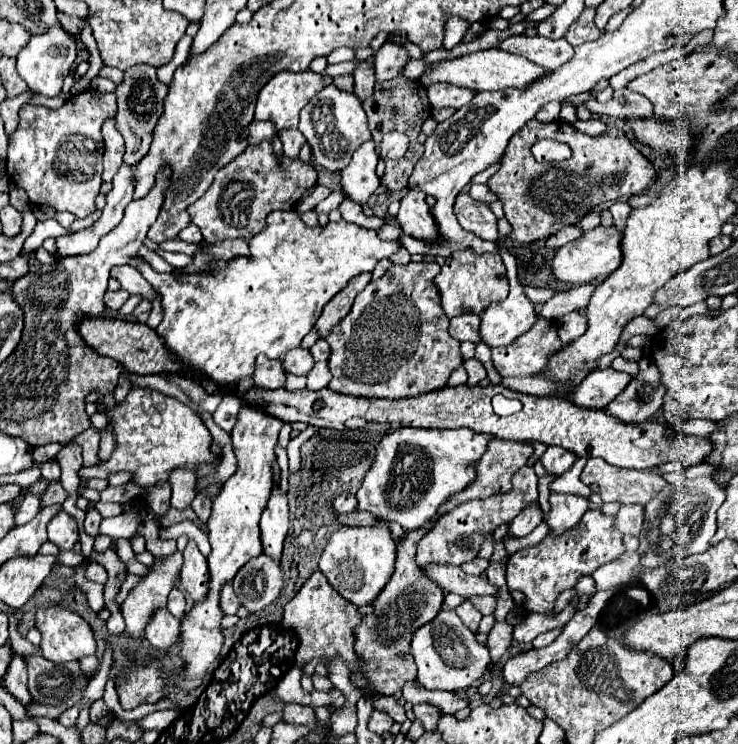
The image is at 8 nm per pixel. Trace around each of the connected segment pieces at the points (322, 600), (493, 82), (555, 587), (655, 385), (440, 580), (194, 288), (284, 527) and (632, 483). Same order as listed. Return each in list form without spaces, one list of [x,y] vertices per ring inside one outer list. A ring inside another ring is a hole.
[[[316,570],[298,594],[284,606],[284,620],[282,626],[294,630],[298,634],[300,646],[296,650],[296,666],[302,662],[310,662],[312,658],[344,658],[352,668],[358,666],[358,656],[354,652],[354,626],[360,624],[362,614],[356,610],[352,602],[342,598],[326,580],[326,576]]]
[[[490,48],[490,50],[480,50],[480,52],[472,52],[468,56],[462,58],[454,58],[454,60],[444,60],[438,62],[436,66],[432,66],[432,70],[428,70],[422,78],[420,84],[422,86],[430,86],[434,82],[450,82],[456,86],[464,86],[470,90],[504,90],[504,88],[526,88],[530,86],[530,82],[536,82],[538,78],[544,78],[546,74],[550,74],[550,70],[522,58],[522,56],[514,56],[508,52],[502,52],[498,48]]]
[[[588,510],[578,526],[564,532],[562,536],[554,538],[552,534],[548,534],[538,546],[519,550],[512,555],[506,569],[506,582],[510,591],[524,592],[524,610],[528,614],[540,612],[552,616],[550,610],[562,590],[574,588],[580,576],[592,574],[600,566],[616,560],[620,554],[624,554],[624,550],[626,548],[622,544],[622,534],[614,528],[614,516],[604,516],[598,510]]]
[[[644,356],[638,366],[638,376],[632,378],[624,392],[618,394],[614,402],[604,408],[608,414],[630,424],[650,420],[662,408],[666,390],[662,388],[658,366],[654,366],[654,360],[650,356]]]
[[[430,564],[430,566],[424,566],[424,570],[446,592],[456,592],[464,598],[470,598],[470,596],[498,596],[496,586],[486,582],[482,576],[464,574],[464,570],[458,568],[458,566]]]
[[[290,210],[290,212],[272,212],[268,218],[266,218],[266,228],[254,236],[250,240],[250,256],[248,258],[234,258],[228,262],[228,266],[224,270],[210,270],[208,274],[192,274],[192,276],[182,276],[182,278],[174,278],[172,274],[158,274],[150,268],[148,262],[142,262],[138,256],[132,256],[130,258],[130,266],[134,266],[150,284],[154,290],[158,290],[162,294],[162,308],[164,308],[164,320],[156,326],[156,334],[158,336],[164,336],[166,338],[166,346],[176,352],[178,360],[182,360],[188,368],[194,368],[194,370],[200,370],[202,374],[206,374],[208,378],[212,378],[216,384],[236,384],[238,378],[242,376],[252,376],[254,372],[254,360],[258,354],[268,354],[270,358],[280,358],[282,354],[286,354],[288,350],[300,346],[300,340],[314,328],[314,322],[318,320],[318,316],[322,314],[322,308],[324,304],[334,296],[338,294],[342,288],[348,286],[348,282],[364,272],[372,272],[376,262],[382,260],[382,258],[390,258],[394,252],[400,250],[400,242],[398,240],[382,240],[378,236],[376,230],[368,230],[368,228],[360,228],[356,224],[348,224],[346,220],[340,220],[340,222],[328,222],[324,228],[308,228],[300,216]]]
[[[272,486],[266,510],[260,518],[260,530],[264,554],[278,560],[282,556],[282,542],[288,532],[288,496],[278,486]]]
[[[590,458],[582,470],[580,480],[586,486],[596,484],[604,502],[620,502],[624,506],[644,506],[666,486],[666,480],[660,474],[654,474],[650,470],[616,468],[602,458]]]

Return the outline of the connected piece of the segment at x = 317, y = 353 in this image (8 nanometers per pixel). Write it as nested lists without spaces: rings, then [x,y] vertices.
[[[316,340],[316,344],[310,348],[310,354],[312,358],[318,362],[318,360],[328,360],[330,358],[330,346],[326,340]]]

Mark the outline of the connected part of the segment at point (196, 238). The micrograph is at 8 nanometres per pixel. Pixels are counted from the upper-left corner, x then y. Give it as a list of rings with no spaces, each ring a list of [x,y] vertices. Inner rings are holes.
[[[190,224],[188,228],[184,228],[184,230],[178,234],[178,238],[184,240],[184,242],[192,242],[192,244],[200,244],[200,242],[202,242],[202,234],[200,234],[198,226],[194,226],[194,224]]]

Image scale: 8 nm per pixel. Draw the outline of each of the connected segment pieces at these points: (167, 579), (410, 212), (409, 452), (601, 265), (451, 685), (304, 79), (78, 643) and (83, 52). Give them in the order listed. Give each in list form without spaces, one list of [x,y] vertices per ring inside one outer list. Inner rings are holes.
[[[174,552],[166,558],[156,558],[140,582],[128,592],[126,600],[120,604],[122,616],[126,620],[126,634],[134,638],[144,636],[146,622],[150,622],[156,608],[166,606],[166,598],[174,588],[176,578],[182,568],[182,552]]]
[[[408,188],[406,196],[400,200],[400,210],[396,220],[402,224],[404,234],[410,234],[420,240],[438,242],[438,228],[430,214],[430,206],[424,200],[426,196],[418,188]]]
[[[402,428],[388,432],[376,446],[374,464],[356,492],[358,510],[372,512],[378,518],[398,522],[404,530],[426,524],[440,504],[454,492],[460,492],[474,480],[474,462],[486,452],[492,436],[468,428],[460,430],[418,430]]]
[[[598,226],[590,232],[586,232],[582,238],[568,242],[566,246],[558,248],[552,260],[552,274],[566,284],[590,284],[606,278],[612,274],[620,262],[622,262],[622,250],[620,250],[622,234],[616,228]]]
[[[442,610],[432,622],[414,632],[412,656],[418,666],[418,682],[428,690],[448,692],[468,690],[476,680],[484,676],[492,662],[488,646],[476,642],[474,632],[462,624],[454,610]]]
[[[282,70],[282,74],[274,74],[274,78],[270,78],[270,82],[260,90],[258,100],[256,100],[256,114],[254,114],[254,118],[256,120],[268,120],[268,122],[272,122],[278,132],[282,128],[296,128],[298,126],[298,112],[326,84],[330,84],[330,78],[322,76],[322,74],[316,74],[312,70],[304,70],[304,72]]]
[[[40,608],[36,612],[36,628],[42,634],[42,656],[52,662],[80,660],[96,652],[90,624],[66,608]]]
[[[80,25],[79,27],[79,32],[75,33],[75,38],[76,38],[76,46],[77,46],[77,57],[75,59],[75,62],[72,64],[72,66],[70,67],[70,71],[76,70],[79,66],[80,63],[82,63],[83,61],[88,61],[90,54],[88,53],[88,51],[86,50],[82,40],[80,39],[80,34],[81,31],[84,28],[84,25]]]

